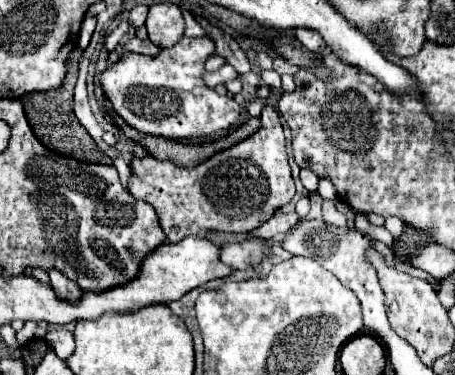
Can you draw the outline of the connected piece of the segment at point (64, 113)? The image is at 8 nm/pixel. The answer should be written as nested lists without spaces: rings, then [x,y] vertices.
[[[76,48],[70,54],[70,64],[68,64],[68,74],[66,80],[62,84],[62,88],[58,90],[50,90],[50,92],[34,92],[34,94],[26,94],[24,96],[24,112],[28,116],[30,128],[34,132],[34,136],[48,148],[54,152],[60,152],[64,156],[82,160],[82,162],[90,162],[90,164],[112,164],[112,158],[108,158],[98,144],[90,138],[90,134],[84,130],[84,126],[78,122],[78,118],[74,116],[72,110],[72,102],[74,102],[74,84],[78,78],[78,60],[82,56],[82,50]]]

